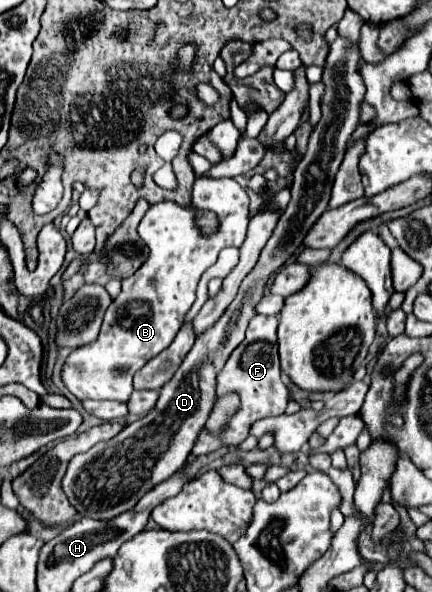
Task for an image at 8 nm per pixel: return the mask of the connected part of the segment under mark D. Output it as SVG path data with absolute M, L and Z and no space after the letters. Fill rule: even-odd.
M338 37L330 45L324 65L324 75L322 75L324 95L320 101L322 117L312 129L308 149L294 171L292 199L286 211L280 215L280 221L272 237L268 239L266 247L262 249L258 263L242 281L240 291L236 299L228 305L226 313L212 327L208 327L204 333L198 335L182 367L176 371L172 381L168 381L162 387L158 405L146 417L130 423L126 429L122 429L122 433L118 433L110 441L104 441L102 445L94 445L94 449L86 453L78 453L70 461L62 481L62 489L68 495L70 503L76 507L78 515L110 521L130 511L156 483L168 479L186 463L194 447L194 441L204 429L206 417L214 407L216 377L224 369L232 351L244 341L248 323L256 315L258 301L264 297L278 269L290 257L296 257L296 253L302 249L306 235L318 221L318 217L328 209L334 175L340 169L352 133L360 125L360 103L366 93L360 67L362 67L360 47L356 43L346 41L346 37Z

